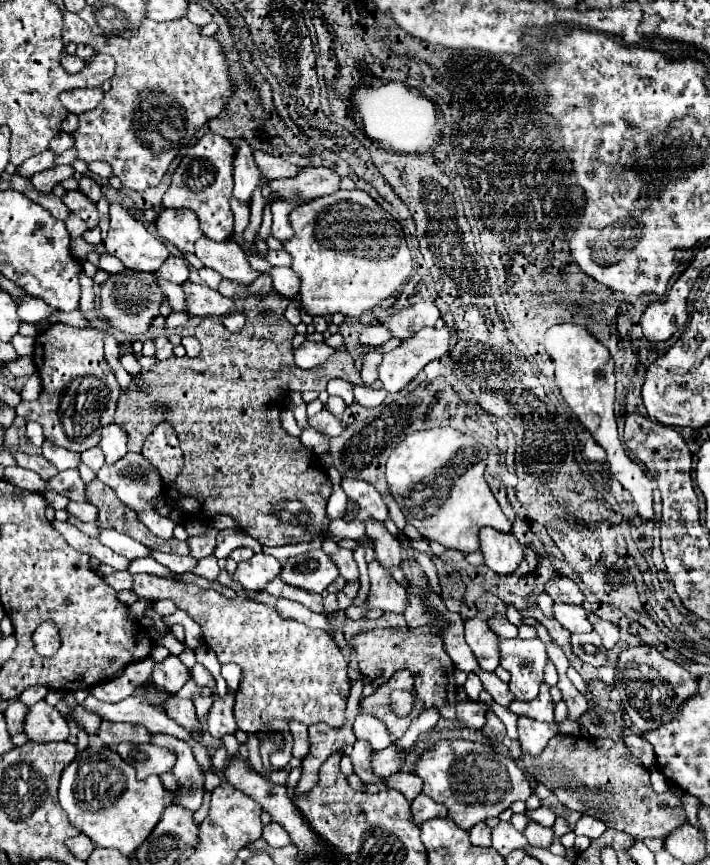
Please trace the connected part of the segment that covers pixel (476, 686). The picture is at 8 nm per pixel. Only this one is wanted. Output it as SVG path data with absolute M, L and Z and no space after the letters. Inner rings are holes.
M469 674L469 678L467 678L467 682L465 682L463 690L465 690L465 694L467 694L469 698L477 700L477 698L479 698L479 692L483 690L483 684L481 684L479 676L477 676L477 674Z

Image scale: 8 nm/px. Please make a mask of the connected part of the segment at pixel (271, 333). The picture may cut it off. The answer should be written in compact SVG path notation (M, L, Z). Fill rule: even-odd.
M269 292L269 296L245 296L243 310L247 310L245 326L239 332L229 332L221 320L205 318L196 327L195 336L201 342L201 354L197 358L177 358L171 356L167 360L155 362L153 368L141 370L131 376L129 390L133 394L119 396L115 424L119 424L127 436L127 448L131 452L141 453L145 438L153 432L153 428L161 422L167 422L175 428L185 464L173 484L179 498L171 498L169 492L161 492L155 502L155 510L163 516L171 516L171 512L179 512L181 518L199 518L211 520L217 514L225 514L239 522L241 530L259 540L263 546L285 546L297 542L311 542L329 526L329 518L325 514L327 502L319 494L319 486L325 480L325 472L315 456L301 444L299 438L289 436L281 426L281 410L285 408L283 400L289 390L325 390L327 382L333 378L343 378L347 382L379 390L382 384L376 380L372 385L365 385L355 370L355 358L341 350L325 360L321 366L313 370L301 370L293 362L291 340L295 336L295 326L287 322L283 316L287 304L291 300L281 296L279 292ZM141 390L147 394L141 396Z

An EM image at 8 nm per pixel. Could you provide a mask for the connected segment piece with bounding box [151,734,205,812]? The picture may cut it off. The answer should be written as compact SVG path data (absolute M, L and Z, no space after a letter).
M151 734L151 742L163 748L169 748L177 756L177 762L173 766L173 776L177 778L179 788L177 792L167 792L167 796L171 798L171 804L183 806L189 812L197 812L205 794L205 788L203 788L205 774L195 762L189 744L167 734Z

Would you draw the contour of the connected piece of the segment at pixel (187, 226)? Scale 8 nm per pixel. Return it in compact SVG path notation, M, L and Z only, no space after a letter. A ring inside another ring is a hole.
M163 208L155 218L155 228L169 244L181 252L193 252L195 242L203 236L195 212L185 208Z

